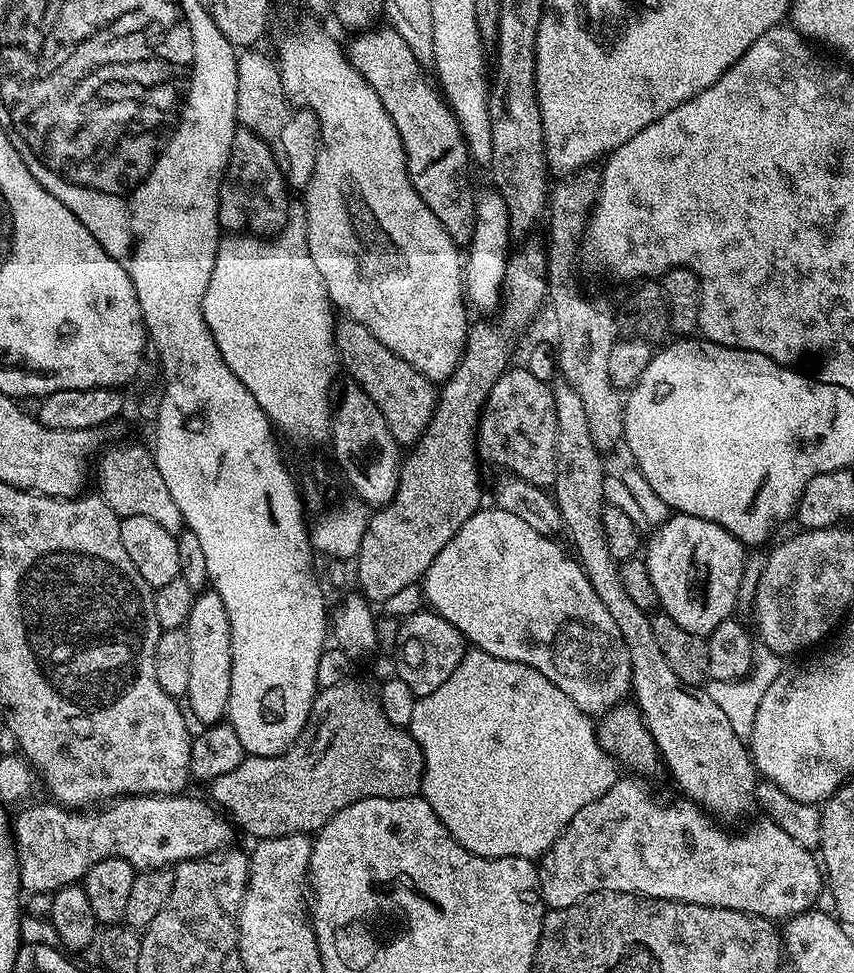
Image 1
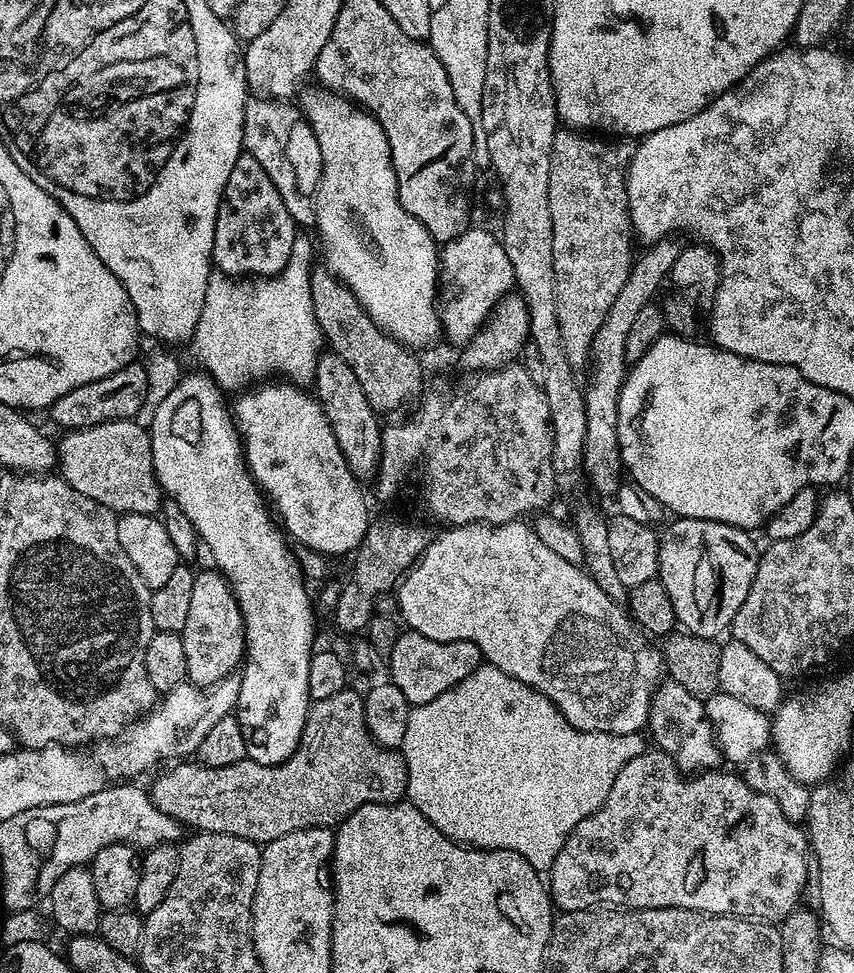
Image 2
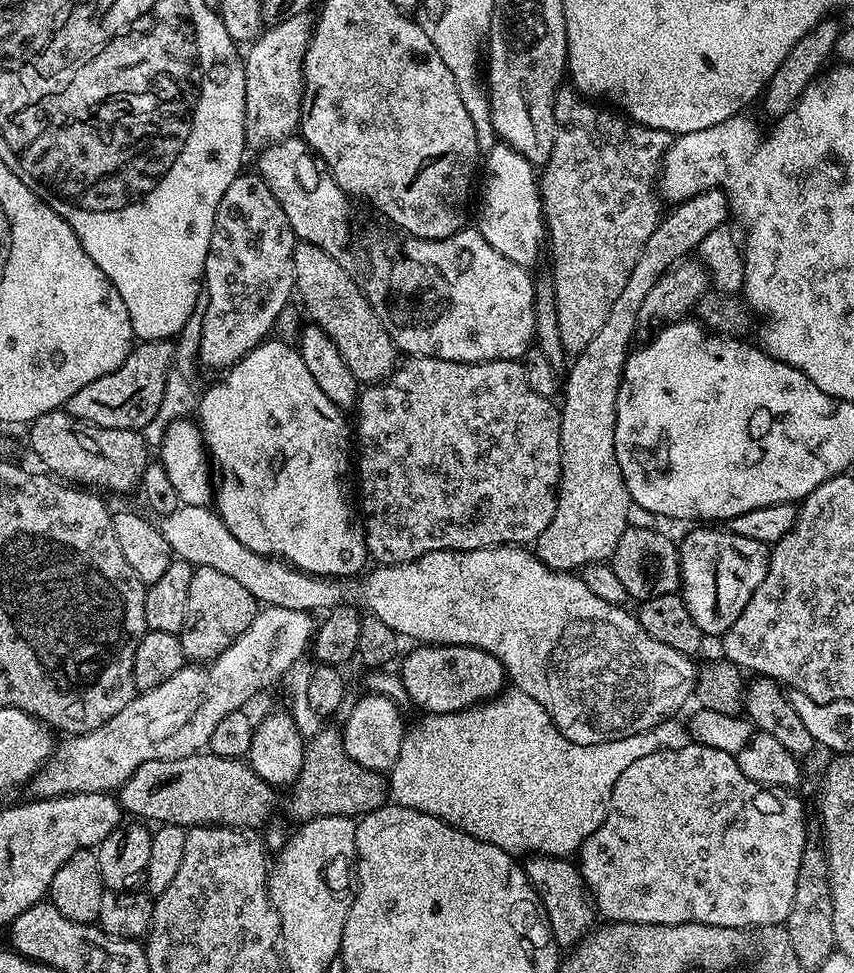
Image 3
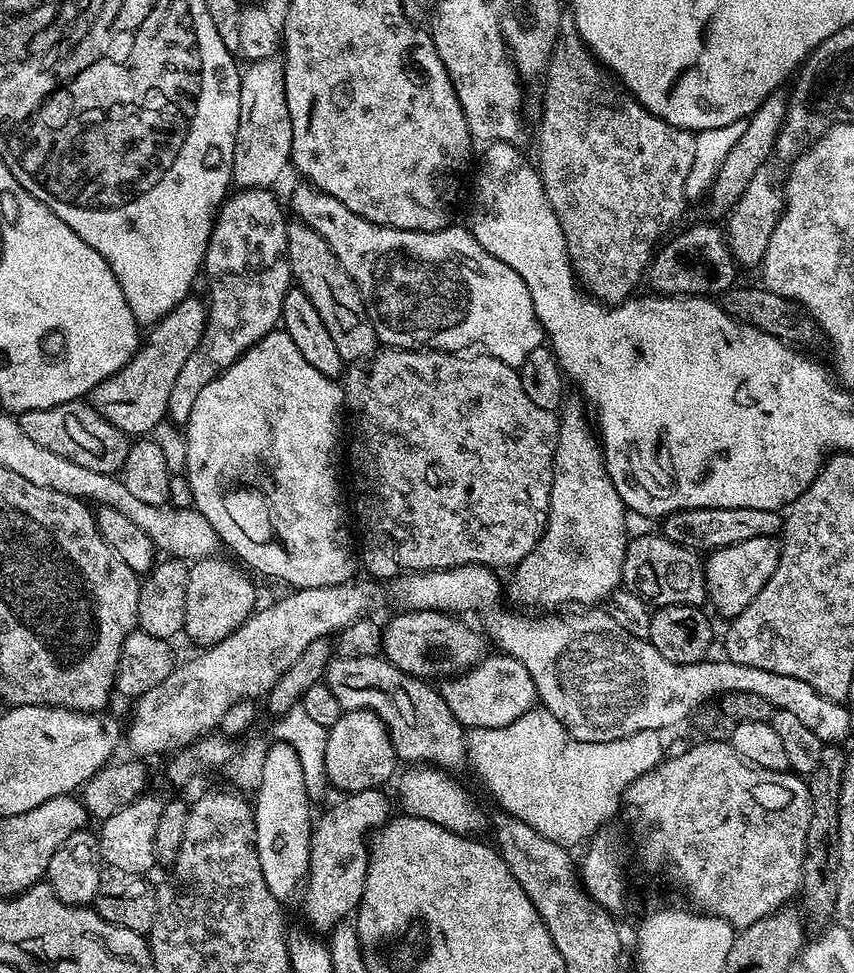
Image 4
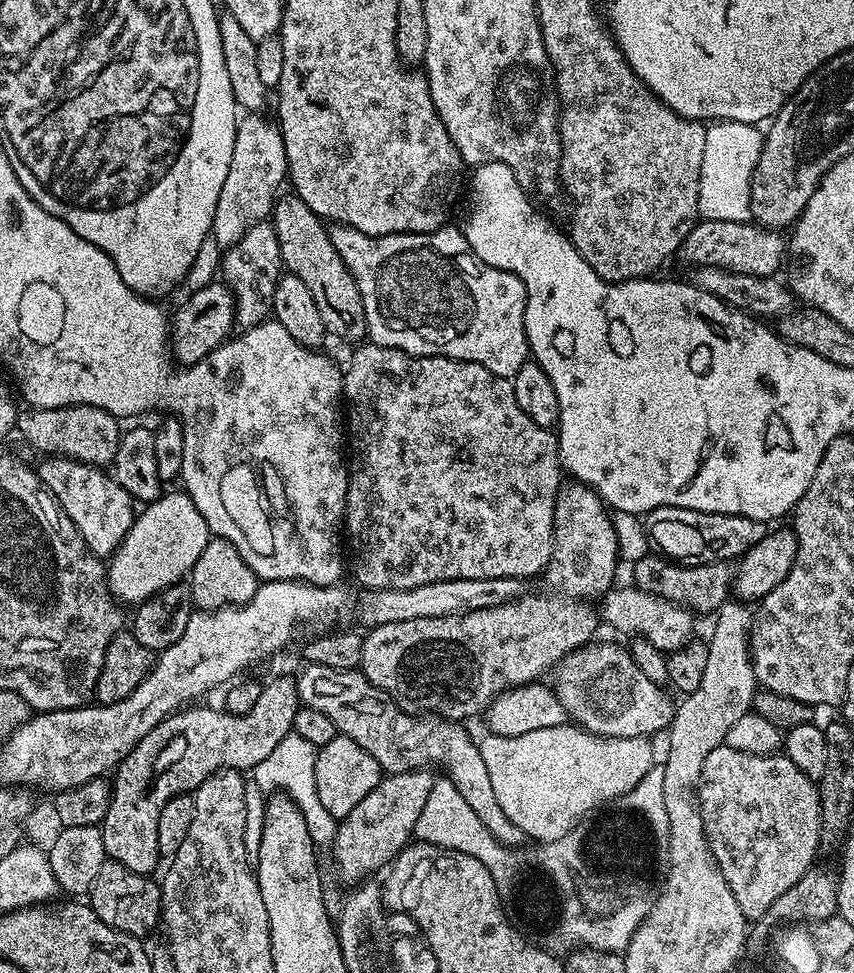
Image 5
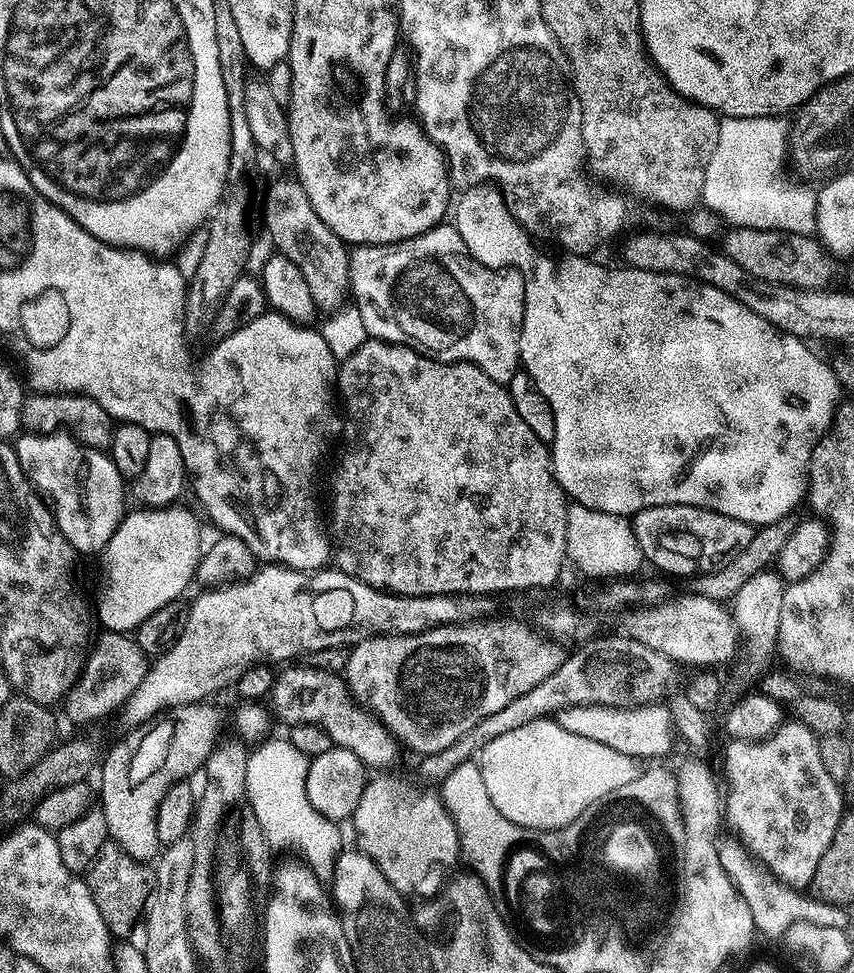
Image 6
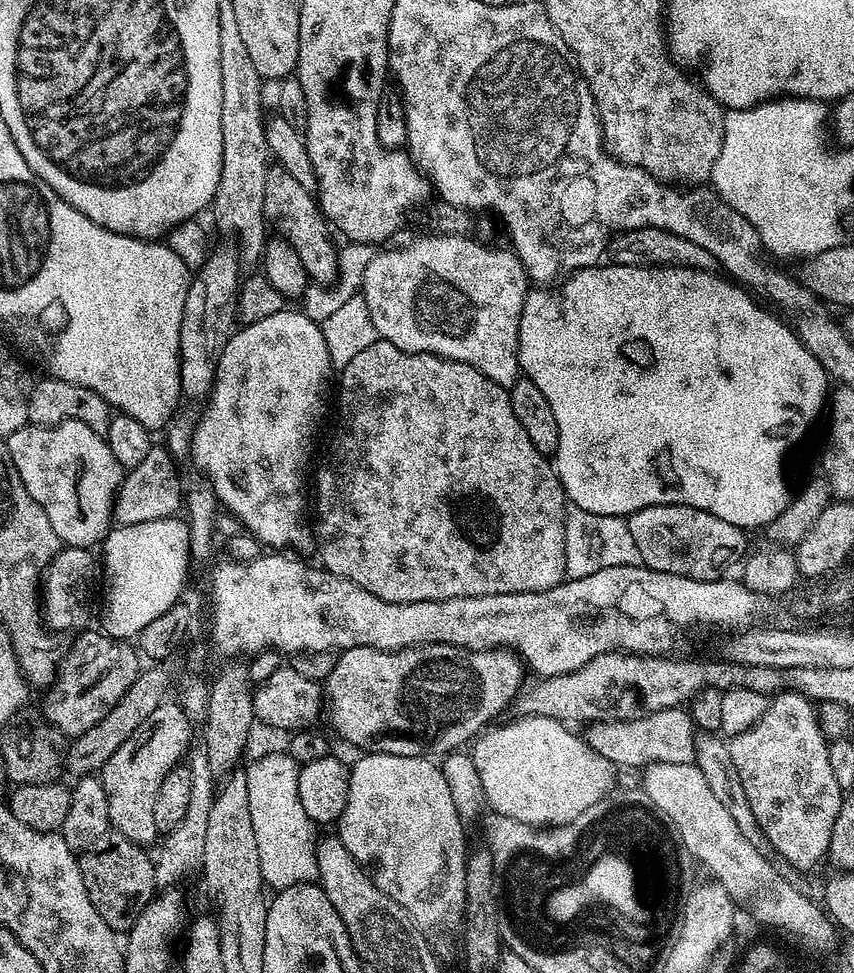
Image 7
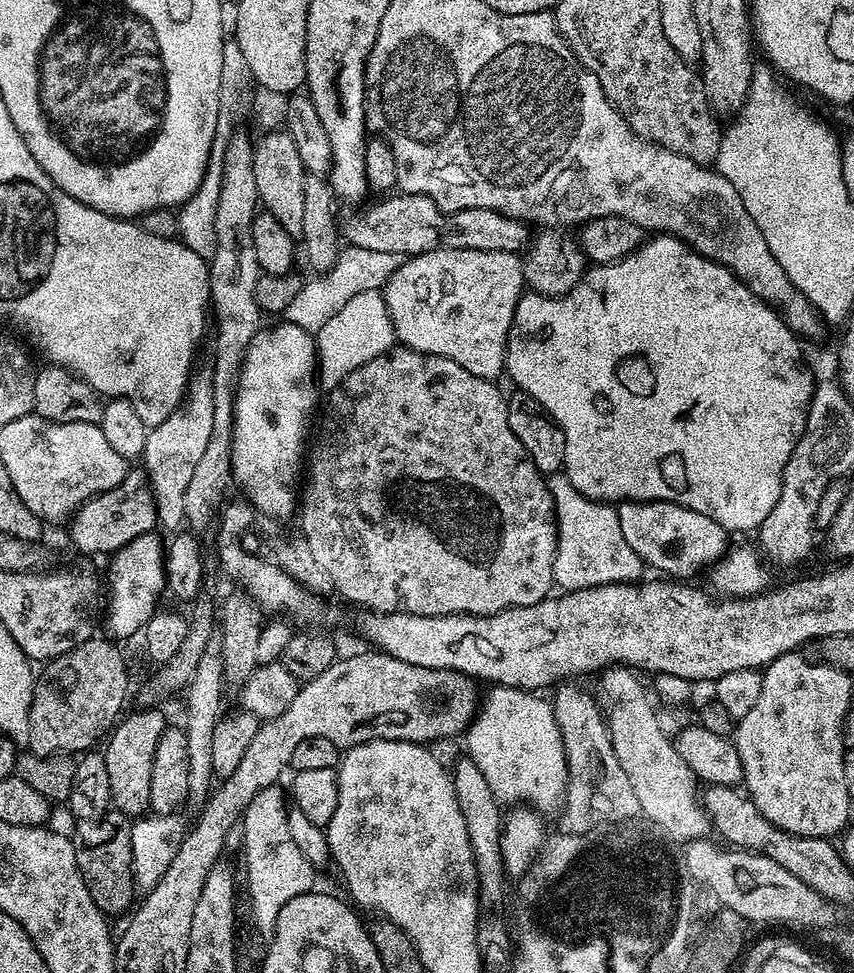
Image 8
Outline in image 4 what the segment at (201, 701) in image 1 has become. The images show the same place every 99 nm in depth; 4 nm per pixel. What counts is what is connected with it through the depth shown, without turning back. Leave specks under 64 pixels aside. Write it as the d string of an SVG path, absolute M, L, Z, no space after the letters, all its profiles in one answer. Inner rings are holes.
M217 554L195 561L189 567L186 578L186 618L183 635L189 636L196 644L204 644L200 646L222 642L222 638L234 634L234 630L238 630L238 626L248 621L248 617L258 608L256 588L251 580L253 577L239 563L231 559L223 560L222 557L223 555Z

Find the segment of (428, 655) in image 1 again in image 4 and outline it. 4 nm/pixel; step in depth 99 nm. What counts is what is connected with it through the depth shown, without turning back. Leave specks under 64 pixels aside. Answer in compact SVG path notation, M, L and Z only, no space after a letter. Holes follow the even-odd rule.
M485 655L480 663L467 672L445 679L439 685L440 696L446 702L446 706L450 706L450 714L458 718L465 730L510 726L510 722L522 718L522 714L537 707L534 678L530 678L526 666L522 666L522 662L518 662L518 658L513 656L495 655Z

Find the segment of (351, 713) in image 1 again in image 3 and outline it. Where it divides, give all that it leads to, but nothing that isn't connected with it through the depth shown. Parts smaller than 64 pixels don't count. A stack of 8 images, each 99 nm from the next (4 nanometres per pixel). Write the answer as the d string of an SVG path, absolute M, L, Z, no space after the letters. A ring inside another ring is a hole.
M324 726L316 736L311 737L304 746L304 761L298 778L290 785L288 808L296 822L322 818L323 816L350 816L359 818L365 812L378 810L389 799L388 782L381 773L366 769L346 752L339 727ZM207 750L186 758L142 762L130 774L118 799L129 817L144 822L181 824L184 829L202 824L225 824L228 828L255 828L269 823L273 785L267 784L243 759L227 760Z

